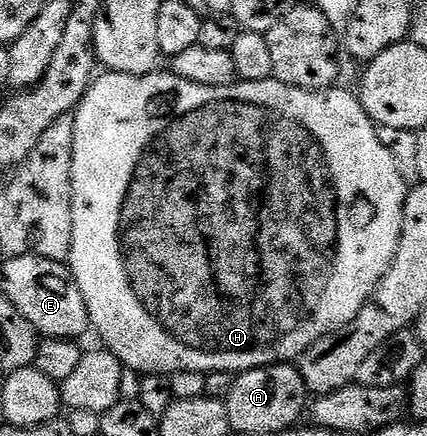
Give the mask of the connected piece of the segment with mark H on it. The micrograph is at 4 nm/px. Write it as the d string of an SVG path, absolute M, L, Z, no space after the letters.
M104 72L89 85L84 93L84 99L74 111L72 127L74 128L74 140L72 141L72 243L68 253L67 267L72 275L82 300L88 309L88 320L91 329L96 329L96 334L101 338L103 345L118 361L127 369L139 371L141 375L159 374L171 376L180 370L198 372L202 375L228 374L255 370L258 366L274 366L288 364L299 359L315 342L335 335L341 328L347 328L358 316L358 312L370 301L376 286L384 278L392 257L396 255L396 249L400 243L400 229L404 219L404 199L406 197L406 185L400 170L396 167L396 158L384 147L384 142L379 138L377 127L374 125L368 113L362 108L359 97L348 90L341 88L329 88L326 90L304 90L297 86L282 84L272 77L262 81L238 80L230 85L207 86L206 84L194 84L190 80L182 80L177 74L171 72L153 72L150 74L114 74Z

